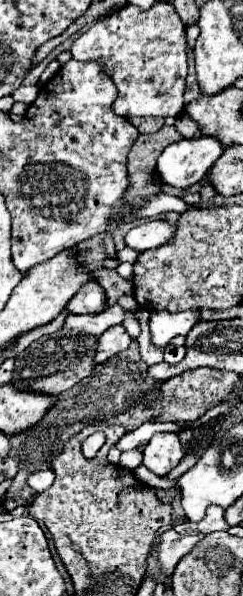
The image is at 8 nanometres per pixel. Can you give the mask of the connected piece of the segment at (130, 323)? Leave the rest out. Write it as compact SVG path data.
M125 310L125 320L121 322L121 326L127 330L127 334L131 338L137 338L141 328L139 328L139 320L135 318L135 310Z

